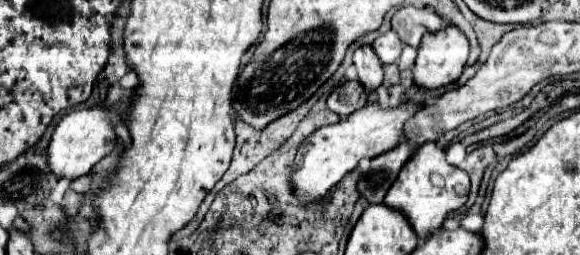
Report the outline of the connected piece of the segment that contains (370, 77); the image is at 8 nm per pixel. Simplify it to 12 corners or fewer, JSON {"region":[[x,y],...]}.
{"region":[[370,46],[356,48],[354,66],[366,92],[382,84],[382,62]]}

